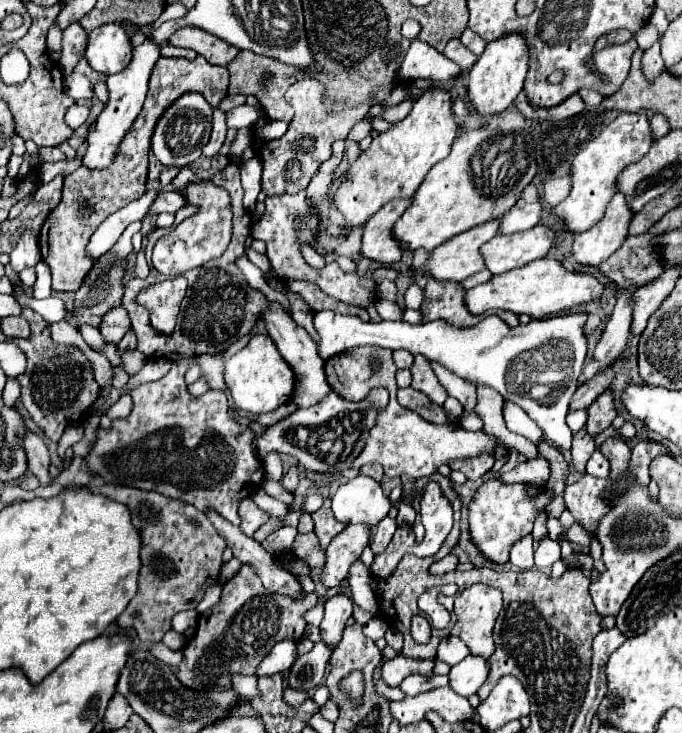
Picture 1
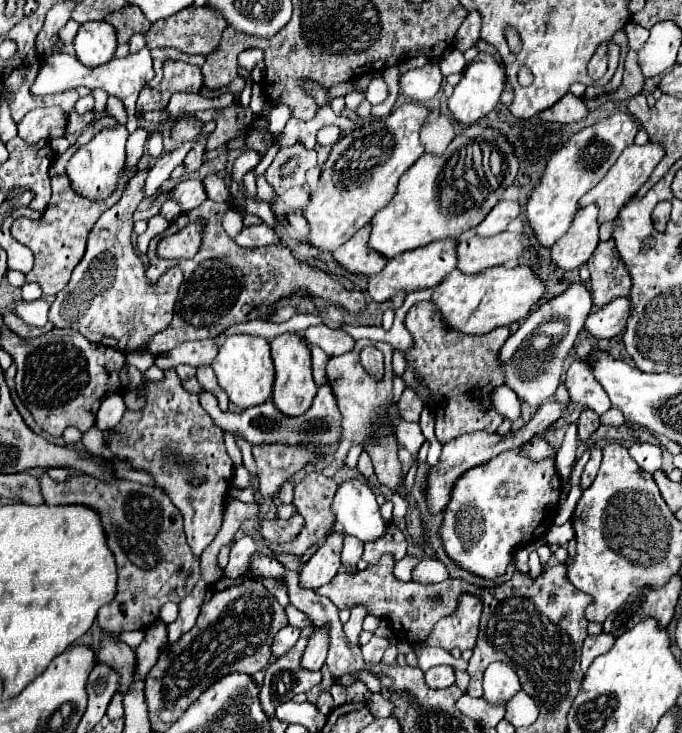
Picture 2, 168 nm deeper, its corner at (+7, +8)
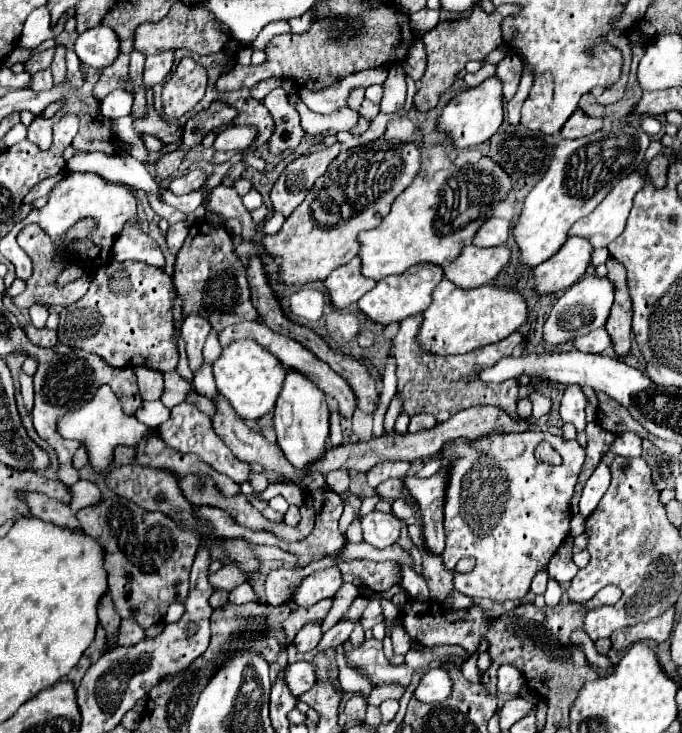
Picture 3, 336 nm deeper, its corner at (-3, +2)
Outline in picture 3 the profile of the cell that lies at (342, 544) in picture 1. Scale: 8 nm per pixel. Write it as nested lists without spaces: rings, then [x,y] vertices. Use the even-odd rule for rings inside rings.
[[[330,566],[304,578],[300,588],[294,592],[294,602],[298,606],[312,606],[324,598],[332,598],[340,586],[342,586],[340,570],[336,570],[336,566]]]

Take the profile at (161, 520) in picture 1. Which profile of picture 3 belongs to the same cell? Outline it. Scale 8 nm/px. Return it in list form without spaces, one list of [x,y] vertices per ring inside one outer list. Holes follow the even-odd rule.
[[[120,496],[104,498],[100,504],[80,510],[76,518],[82,530],[102,546],[108,590],[120,618],[132,618],[148,628],[164,620],[172,602],[184,602],[190,566],[200,546],[200,538],[192,530],[180,530],[180,526],[168,522],[168,516],[140,510],[140,506]]]

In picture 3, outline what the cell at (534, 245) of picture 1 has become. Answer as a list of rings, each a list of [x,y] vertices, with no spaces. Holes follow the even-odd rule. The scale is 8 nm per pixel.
[[[470,244],[454,262],[444,266],[444,278],[460,288],[478,288],[492,282],[508,260],[510,250],[506,246],[484,250]]]

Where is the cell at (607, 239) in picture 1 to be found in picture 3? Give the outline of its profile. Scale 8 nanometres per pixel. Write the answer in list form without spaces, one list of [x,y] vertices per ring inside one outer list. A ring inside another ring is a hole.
[[[568,238],[556,256],[534,268],[532,290],[540,296],[546,296],[570,288],[586,274],[590,266],[590,254],[592,246],[588,246],[584,238]]]

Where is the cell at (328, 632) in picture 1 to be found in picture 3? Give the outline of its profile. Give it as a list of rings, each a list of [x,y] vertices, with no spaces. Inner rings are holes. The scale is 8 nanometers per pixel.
[[[288,664],[284,668],[284,682],[292,696],[300,696],[306,690],[310,690],[316,682],[316,670],[314,664]]]

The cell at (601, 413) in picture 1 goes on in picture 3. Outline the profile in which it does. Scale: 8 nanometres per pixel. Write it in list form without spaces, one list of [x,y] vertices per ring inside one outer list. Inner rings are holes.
[[[590,422],[586,426],[586,436],[588,436],[588,446],[586,446],[586,462],[584,462],[584,468],[580,472],[580,478],[578,478],[578,484],[576,484],[576,492],[570,500],[570,506],[572,508],[578,508],[578,500],[580,500],[580,492],[586,484],[586,480],[592,476],[594,468],[600,464],[602,456],[610,450],[610,444],[614,442],[614,434],[608,434],[606,430],[602,430],[598,426],[598,422]]]

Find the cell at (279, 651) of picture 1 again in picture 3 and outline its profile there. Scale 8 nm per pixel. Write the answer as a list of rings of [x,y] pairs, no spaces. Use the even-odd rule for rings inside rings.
[[[308,622],[294,640],[294,646],[298,648],[298,652],[310,652],[318,646],[318,642],[322,640],[322,622]]]

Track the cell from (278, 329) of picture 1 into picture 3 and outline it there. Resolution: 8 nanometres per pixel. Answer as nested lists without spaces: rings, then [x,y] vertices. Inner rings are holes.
[[[290,370],[290,374],[286,374],[284,388],[282,388],[282,392],[280,392],[278,400],[276,400],[274,432],[276,432],[276,442],[278,442],[280,450],[284,452],[286,460],[294,468],[306,470],[308,466],[312,466],[314,462],[324,458],[324,454],[328,450],[328,442],[326,440],[330,436],[328,418],[330,418],[330,412],[328,412],[328,404],[326,404],[324,392],[320,392],[302,374],[296,374],[294,370]]]

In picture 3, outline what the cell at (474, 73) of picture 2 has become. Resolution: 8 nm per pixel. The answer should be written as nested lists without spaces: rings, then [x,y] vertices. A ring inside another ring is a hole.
[[[498,76],[482,82],[478,88],[460,92],[456,98],[452,98],[444,112],[440,114],[438,122],[436,122],[436,130],[444,132],[446,136],[450,136],[454,148],[462,150],[468,146],[478,146],[482,142],[486,142],[490,136],[496,134],[496,130],[502,124],[502,84],[498,80]]]

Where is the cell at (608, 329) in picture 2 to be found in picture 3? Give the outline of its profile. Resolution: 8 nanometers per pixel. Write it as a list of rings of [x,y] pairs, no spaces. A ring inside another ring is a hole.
[[[604,328],[572,340],[572,348],[580,350],[580,352],[586,352],[586,354],[602,354],[610,346],[612,346],[612,340],[608,338],[608,332]]]

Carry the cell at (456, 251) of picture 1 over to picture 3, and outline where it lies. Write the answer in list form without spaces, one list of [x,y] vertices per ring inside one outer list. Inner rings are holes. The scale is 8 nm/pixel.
[[[426,264],[412,266],[408,274],[400,274],[376,282],[376,286],[358,300],[358,310],[364,316],[368,316],[372,322],[382,326],[388,326],[392,322],[402,322],[404,318],[416,316],[428,308],[428,302],[432,302],[432,286],[436,286],[436,282],[440,280],[442,280],[442,268],[426,266]]]

